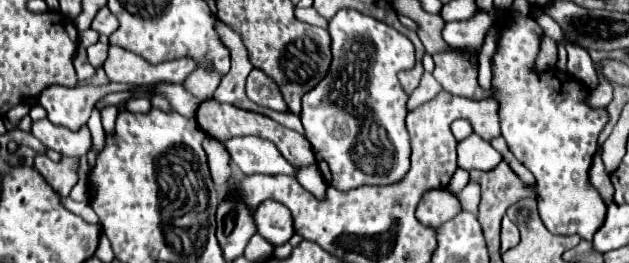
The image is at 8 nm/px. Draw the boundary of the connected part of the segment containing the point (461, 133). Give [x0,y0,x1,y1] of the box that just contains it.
[450,119,472,141]

